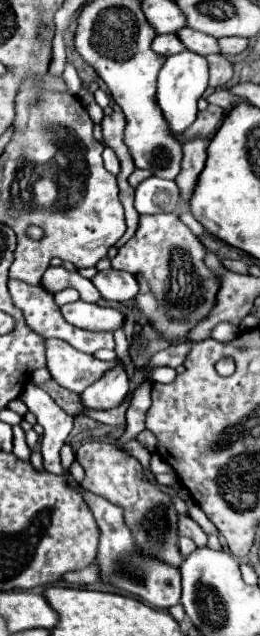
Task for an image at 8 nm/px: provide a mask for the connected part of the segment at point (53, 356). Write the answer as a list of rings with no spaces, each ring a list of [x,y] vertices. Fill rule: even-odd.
[[[45,339],[47,347],[47,369],[51,377],[65,389],[81,395],[91,383],[99,381],[111,367],[119,365],[119,359],[99,361],[93,355],[75,351],[63,339]]]

